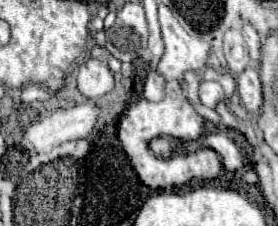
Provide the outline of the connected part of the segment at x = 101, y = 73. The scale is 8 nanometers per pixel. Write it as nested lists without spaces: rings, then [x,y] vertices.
[[[88,59],[78,67],[78,89],[88,99],[98,99],[114,89],[114,75],[104,61]]]

